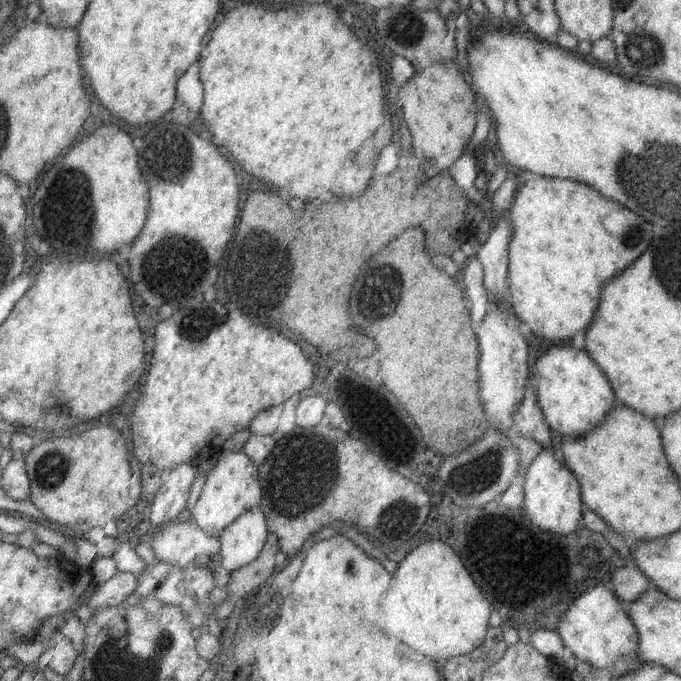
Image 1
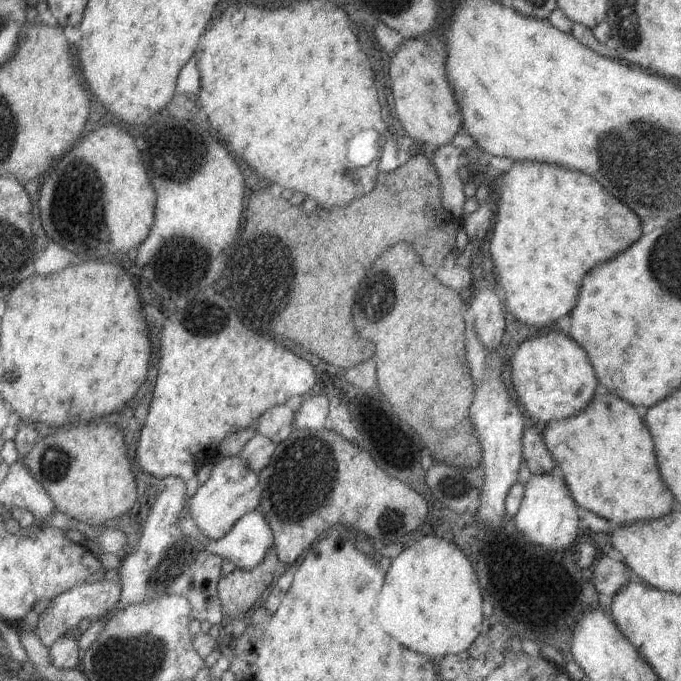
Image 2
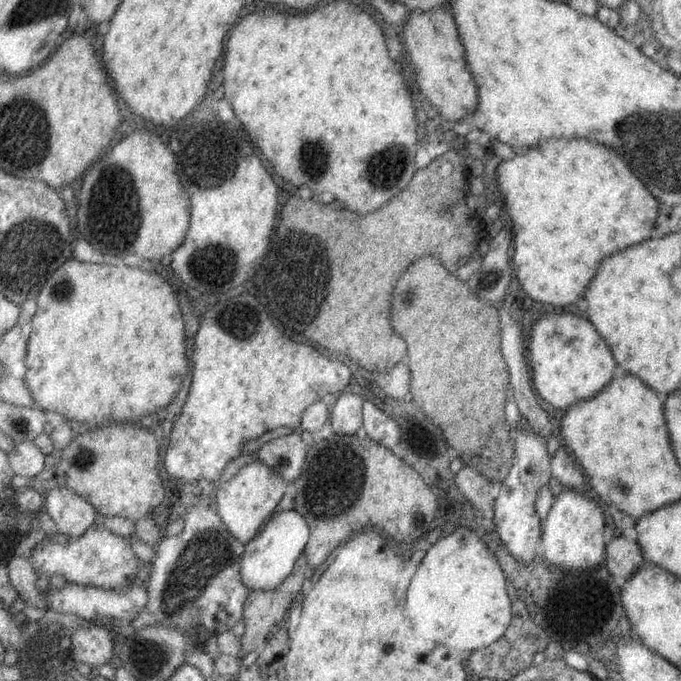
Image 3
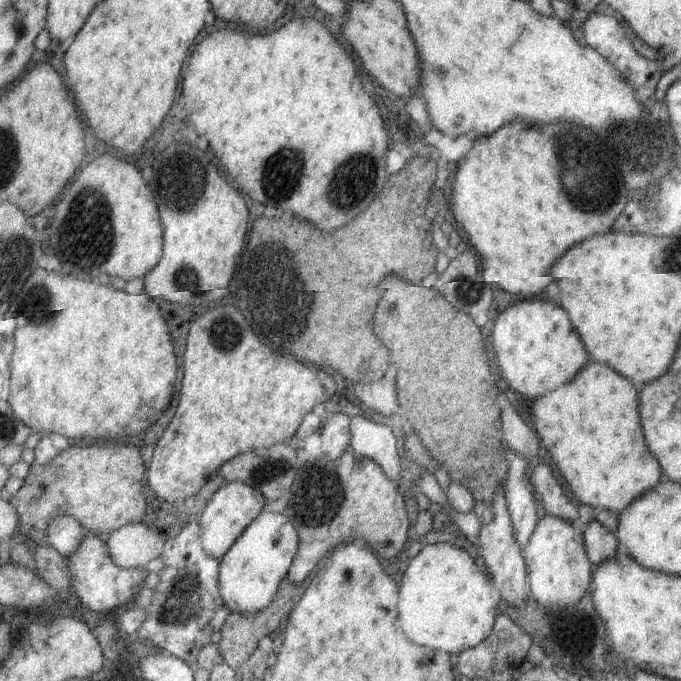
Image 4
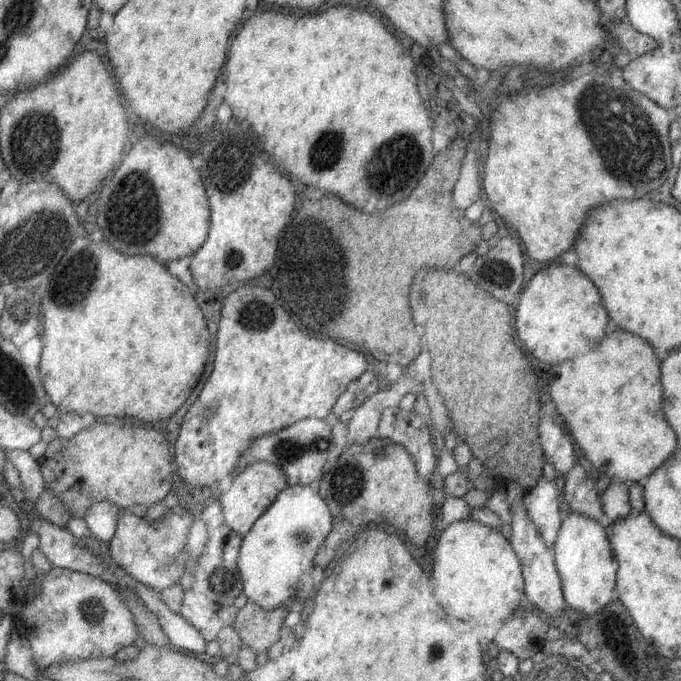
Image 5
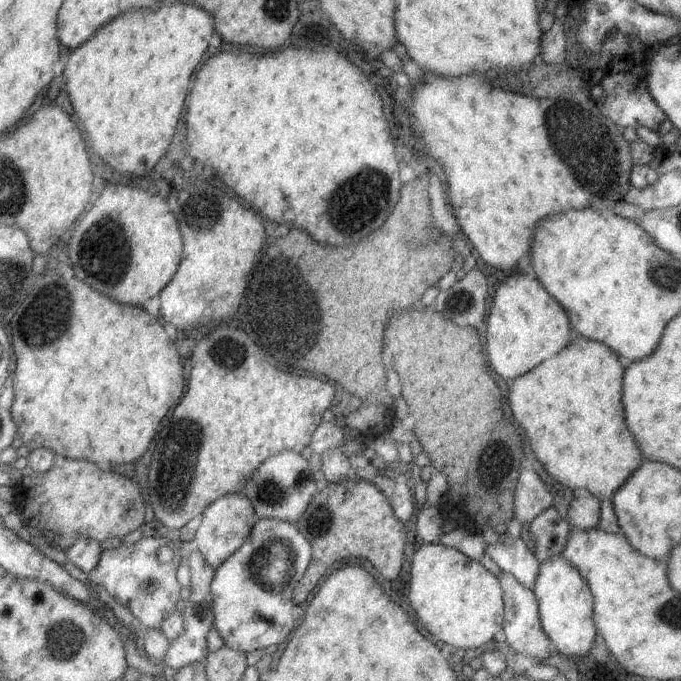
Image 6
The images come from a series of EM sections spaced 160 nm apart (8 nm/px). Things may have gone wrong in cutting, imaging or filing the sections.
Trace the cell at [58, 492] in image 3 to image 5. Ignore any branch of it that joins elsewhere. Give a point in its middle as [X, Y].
[103, 518]

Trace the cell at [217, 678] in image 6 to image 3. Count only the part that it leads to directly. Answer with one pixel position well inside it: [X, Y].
[264, 610]

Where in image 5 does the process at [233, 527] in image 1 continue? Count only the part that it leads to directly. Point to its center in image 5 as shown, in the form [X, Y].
[277, 559]

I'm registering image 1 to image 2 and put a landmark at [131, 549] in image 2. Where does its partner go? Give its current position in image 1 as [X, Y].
[136, 553]

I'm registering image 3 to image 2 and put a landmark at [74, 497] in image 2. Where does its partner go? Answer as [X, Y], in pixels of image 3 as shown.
[99, 488]

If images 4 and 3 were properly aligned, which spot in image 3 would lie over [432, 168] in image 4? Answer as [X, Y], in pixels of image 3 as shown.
[467, 162]

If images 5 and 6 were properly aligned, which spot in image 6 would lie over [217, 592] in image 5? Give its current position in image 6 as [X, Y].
[188, 621]

